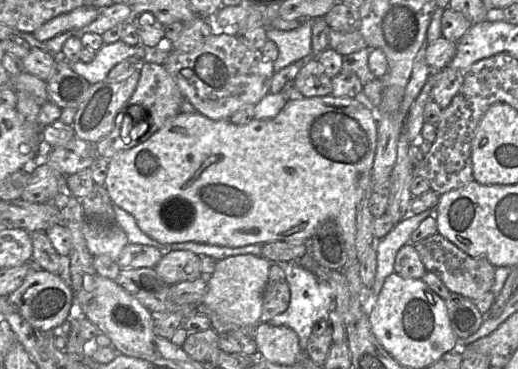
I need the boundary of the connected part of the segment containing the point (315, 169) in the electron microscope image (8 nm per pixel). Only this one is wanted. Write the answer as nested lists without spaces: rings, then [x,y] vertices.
[[[331,94],[320,97],[303,97],[289,100],[282,110],[272,119],[258,120],[253,118],[249,123],[236,125],[229,119],[212,120],[199,112],[179,112],[166,120],[161,128],[146,141],[137,146],[116,153],[108,160],[108,172],[105,188],[113,203],[131,214],[140,230],[150,238],[163,245],[184,242],[199,242],[225,247],[243,247],[274,241],[286,241],[292,244],[303,244],[309,240],[318,226],[327,219],[334,219],[341,228],[347,250],[347,261],[342,271],[347,279],[351,292],[366,302],[366,288],[360,278],[360,262],[357,257],[356,241],[356,207],[359,201],[359,181],[362,174],[371,172],[377,148],[377,111],[365,106],[361,99],[334,97]]]

